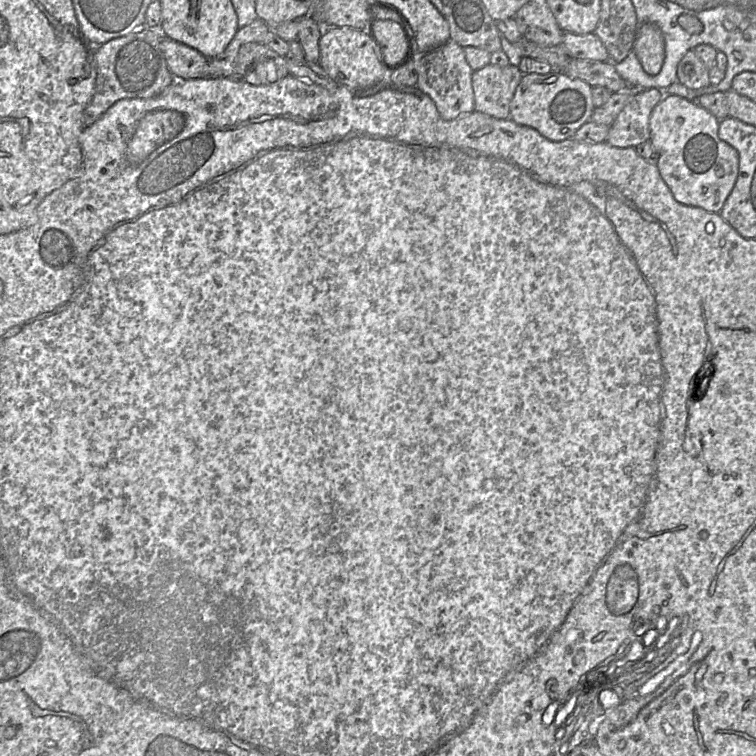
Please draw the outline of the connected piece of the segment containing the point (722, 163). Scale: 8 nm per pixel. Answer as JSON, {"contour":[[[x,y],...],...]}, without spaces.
{"contour":[[[665,94],[649,117],[649,142],[657,153],[657,168],[674,198],[684,205],[719,213],[739,171],[737,151],[718,137],[720,120],[695,101]]]}

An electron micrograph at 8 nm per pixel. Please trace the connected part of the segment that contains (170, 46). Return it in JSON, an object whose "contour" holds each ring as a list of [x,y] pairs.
{"contour":[[[164,36],[160,48],[175,80],[209,77],[209,60],[196,49]]]}

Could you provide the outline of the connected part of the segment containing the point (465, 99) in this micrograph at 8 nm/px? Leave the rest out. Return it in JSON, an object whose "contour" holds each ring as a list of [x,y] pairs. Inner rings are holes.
{"contour":[[[453,41],[423,54],[417,59],[418,80],[416,87],[434,102],[442,119],[451,121],[474,111],[472,88],[473,70],[468,65],[464,50]]]}

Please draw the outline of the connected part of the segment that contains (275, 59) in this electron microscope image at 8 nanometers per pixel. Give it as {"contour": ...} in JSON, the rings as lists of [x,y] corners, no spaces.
{"contour":[[[246,43],[240,47],[239,52],[238,52],[238,56],[236,59],[236,77],[228,77],[228,78],[240,78],[251,85],[266,85],[266,84],[273,84],[273,83],[285,78],[288,75],[289,75],[289,72],[288,72],[286,57],[279,56],[276,52],[271,50],[266,44]]]}

